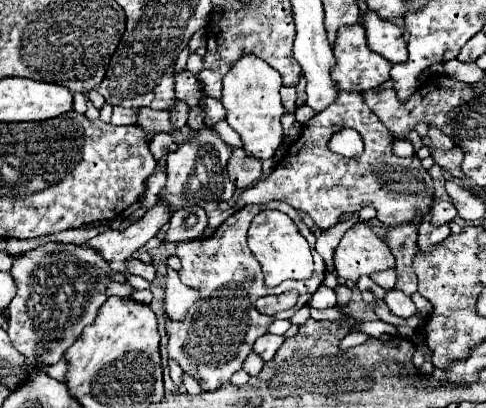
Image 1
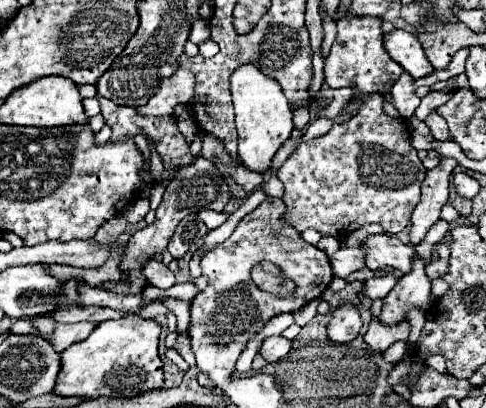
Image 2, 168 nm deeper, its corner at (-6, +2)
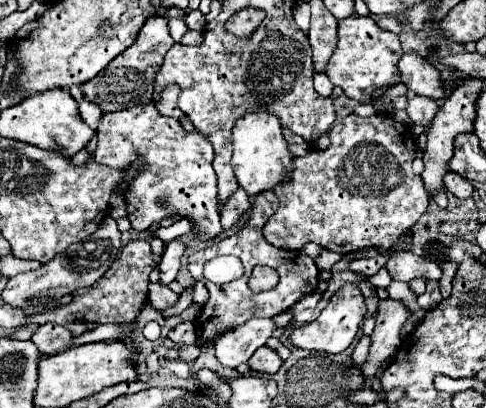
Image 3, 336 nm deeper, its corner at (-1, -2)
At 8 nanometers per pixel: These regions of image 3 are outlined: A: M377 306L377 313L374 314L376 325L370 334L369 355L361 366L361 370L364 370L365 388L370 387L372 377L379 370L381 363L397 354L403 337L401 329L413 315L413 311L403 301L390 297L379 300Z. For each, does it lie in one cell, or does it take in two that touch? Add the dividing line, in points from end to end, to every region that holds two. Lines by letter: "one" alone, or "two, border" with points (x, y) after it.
A: one

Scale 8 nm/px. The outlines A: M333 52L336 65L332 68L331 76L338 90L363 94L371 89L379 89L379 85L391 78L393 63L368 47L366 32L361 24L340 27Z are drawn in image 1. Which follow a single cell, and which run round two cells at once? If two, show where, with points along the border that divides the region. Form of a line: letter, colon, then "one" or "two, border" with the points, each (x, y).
A: one

